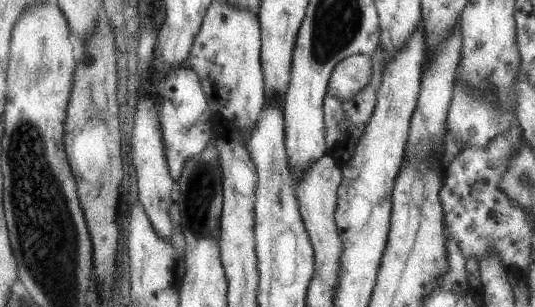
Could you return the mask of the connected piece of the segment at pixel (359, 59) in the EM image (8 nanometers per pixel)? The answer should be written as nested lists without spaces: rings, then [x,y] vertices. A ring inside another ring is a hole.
[[[352,54],[337,61],[327,83],[327,92],[339,100],[348,100],[369,82],[371,67],[371,57],[366,54]]]

